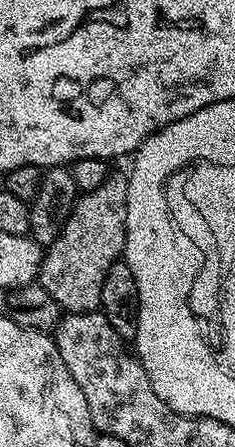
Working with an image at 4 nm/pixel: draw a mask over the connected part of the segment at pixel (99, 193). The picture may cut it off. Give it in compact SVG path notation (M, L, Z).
M109 174L98 189L83 192L72 207L70 217L58 233L58 237L43 252L40 260L39 284L58 301L61 309L68 313L87 313L100 307L102 297L102 281L106 281L106 273L110 273L110 265L114 265L123 256L126 241L126 197L128 196L128 180L123 174Z

